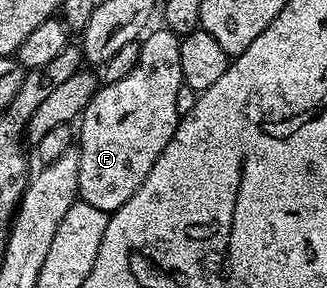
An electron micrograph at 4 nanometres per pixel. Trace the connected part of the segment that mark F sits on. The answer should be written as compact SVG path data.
M158 27L154 33L146 32L139 55L132 62L133 66L122 77L115 78L110 85L102 84L82 111L79 132L75 137L79 151L79 197L91 207L99 207L99 211L108 214L123 207L123 203L127 203L127 199L131 199L131 195L135 195L135 191L143 187L143 179L151 175L155 159L159 159L163 147L171 143L171 135L175 135L179 120L175 98L183 84L183 67L179 67L180 46L181 38L170 29Z

